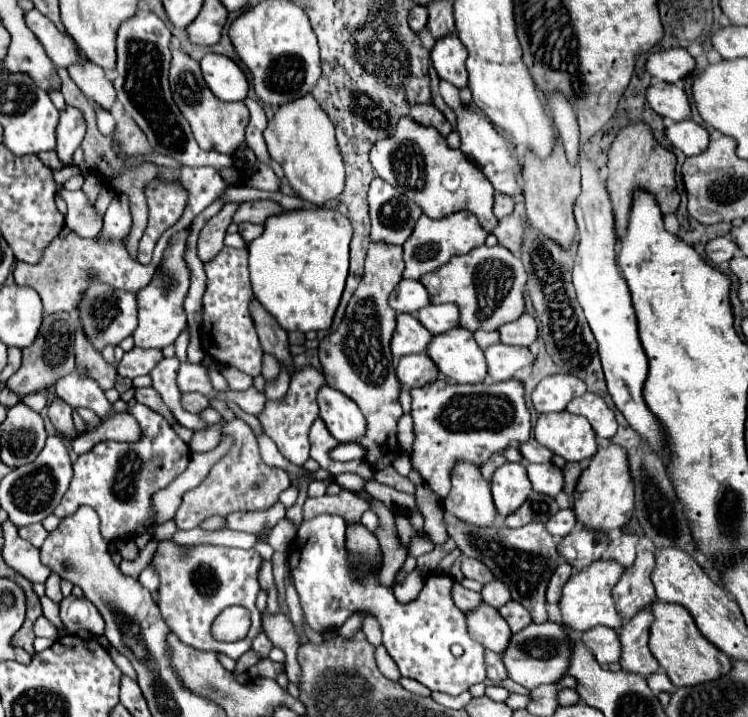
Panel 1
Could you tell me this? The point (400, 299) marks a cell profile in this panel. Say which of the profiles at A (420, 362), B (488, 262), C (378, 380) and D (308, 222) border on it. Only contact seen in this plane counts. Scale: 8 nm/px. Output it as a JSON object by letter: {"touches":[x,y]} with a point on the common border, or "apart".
{"A":"apart","B":{"touches":[426,290]},"C":{"touches":[391,294]},"D":"apart"}

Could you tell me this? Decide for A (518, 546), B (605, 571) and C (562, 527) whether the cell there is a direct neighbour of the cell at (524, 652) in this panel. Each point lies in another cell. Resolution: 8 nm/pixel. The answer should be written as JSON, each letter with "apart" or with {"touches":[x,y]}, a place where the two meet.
{"A":{"touches":[540,622]},"B":{"touches":[566,627]},"C":"apart"}

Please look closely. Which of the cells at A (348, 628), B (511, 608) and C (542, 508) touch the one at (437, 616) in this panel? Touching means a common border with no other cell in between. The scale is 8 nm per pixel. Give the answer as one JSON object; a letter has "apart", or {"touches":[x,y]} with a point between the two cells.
{"A":{"touches":[349,617]},"B":"apart","C":"apart"}

